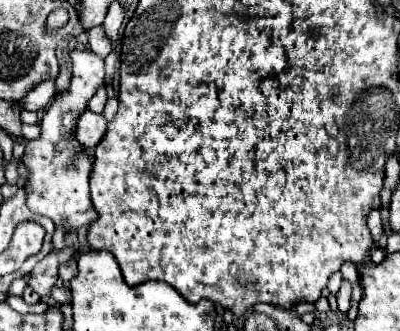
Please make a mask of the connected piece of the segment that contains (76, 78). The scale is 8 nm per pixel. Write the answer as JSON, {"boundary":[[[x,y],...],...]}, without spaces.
{"boundary":[[[89,46],[83,50],[77,50],[77,48],[69,50],[69,58],[73,62],[69,88],[57,94],[53,104],[47,108],[41,120],[41,136],[37,140],[25,140],[25,154],[21,162],[29,170],[29,178],[23,186],[27,194],[29,210],[51,218],[53,224],[57,228],[61,226],[65,232],[77,232],[79,228],[91,226],[97,220],[97,212],[89,196],[93,150],[85,150],[85,146],[79,144],[75,130],[77,130],[79,116],[85,112],[97,86],[103,84],[105,60],[99,58]]]}

